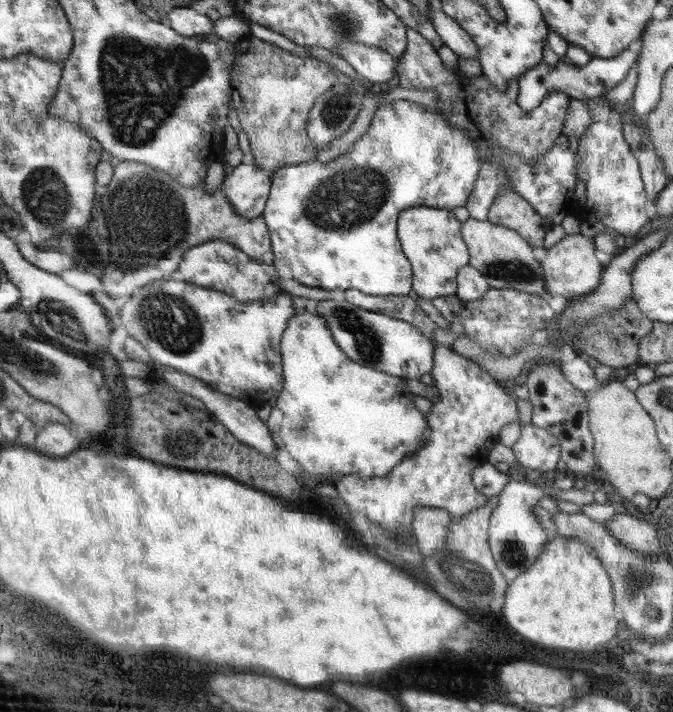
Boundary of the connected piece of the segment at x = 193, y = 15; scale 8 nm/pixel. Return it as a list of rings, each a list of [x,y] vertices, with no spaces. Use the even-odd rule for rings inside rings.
[[[176,7],[168,9],[170,26],[186,38],[212,38],[215,28],[213,21],[207,14],[200,14],[192,7]]]

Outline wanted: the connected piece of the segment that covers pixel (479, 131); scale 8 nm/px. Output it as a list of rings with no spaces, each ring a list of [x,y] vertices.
[[[413,28],[408,29],[408,48],[398,59],[397,66],[400,87],[416,90],[435,90],[439,96],[439,107],[436,112],[447,116],[447,122],[455,128],[467,130],[478,146],[479,157],[483,159],[475,182],[474,192],[466,202],[469,217],[479,221],[487,220],[490,208],[495,204],[499,190],[509,184],[507,171],[500,164],[500,154],[496,154],[496,146],[503,150],[513,150],[520,156],[521,162],[530,167],[546,154],[563,135],[566,124],[567,108],[571,98],[564,92],[546,93],[546,98],[534,110],[526,111],[518,103],[519,82],[510,80],[505,91],[497,89],[489,78],[482,74],[472,78],[454,74],[445,67],[436,46],[428,42],[424,35]]]

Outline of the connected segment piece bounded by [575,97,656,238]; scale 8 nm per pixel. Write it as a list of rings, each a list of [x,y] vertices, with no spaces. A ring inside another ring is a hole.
[[[605,97],[586,99],[585,102],[592,112],[592,124],[581,134],[575,156],[578,178],[586,186],[584,208],[604,225],[627,238],[633,237],[648,220],[656,217],[642,179],[642,166],[623,134],[622,116],[614,106],[606,102]]]

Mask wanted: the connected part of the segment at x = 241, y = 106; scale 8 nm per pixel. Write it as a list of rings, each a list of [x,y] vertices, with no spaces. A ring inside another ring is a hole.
[[[250,32],[238,40],[237,54],[235,57],[236,60],[233,64],[233,69],[231,70],[231,82],[234,85],[234,88],[232,89],[232,106],[234,106],[234,110],[236,110],[236,116],[238,116],[241,128],[248,135],[248,140],[251,144],[250,148],[252,150],[252,154],[254,155],[254,164],[256,166],[263,167],[264,170],[275,173],[278,169],[281,169],[286,165],[300,164],[310,162],[310,160],[316,160],[318,150],[307,135],[306,128],[308,126],[308,121],[310,120],[310,111],[312,110],[314,103],[320,96],[327,93],[328,90],[334,88],[337,83],[336,76],[332,73],[332,69],[330,69],[324,61],[318,60],[312,56],[308,58],[296,56],[296,54],[292,54],[292,52],[282,49],[274,43],[262,41],[261,39],[254,37]]]

